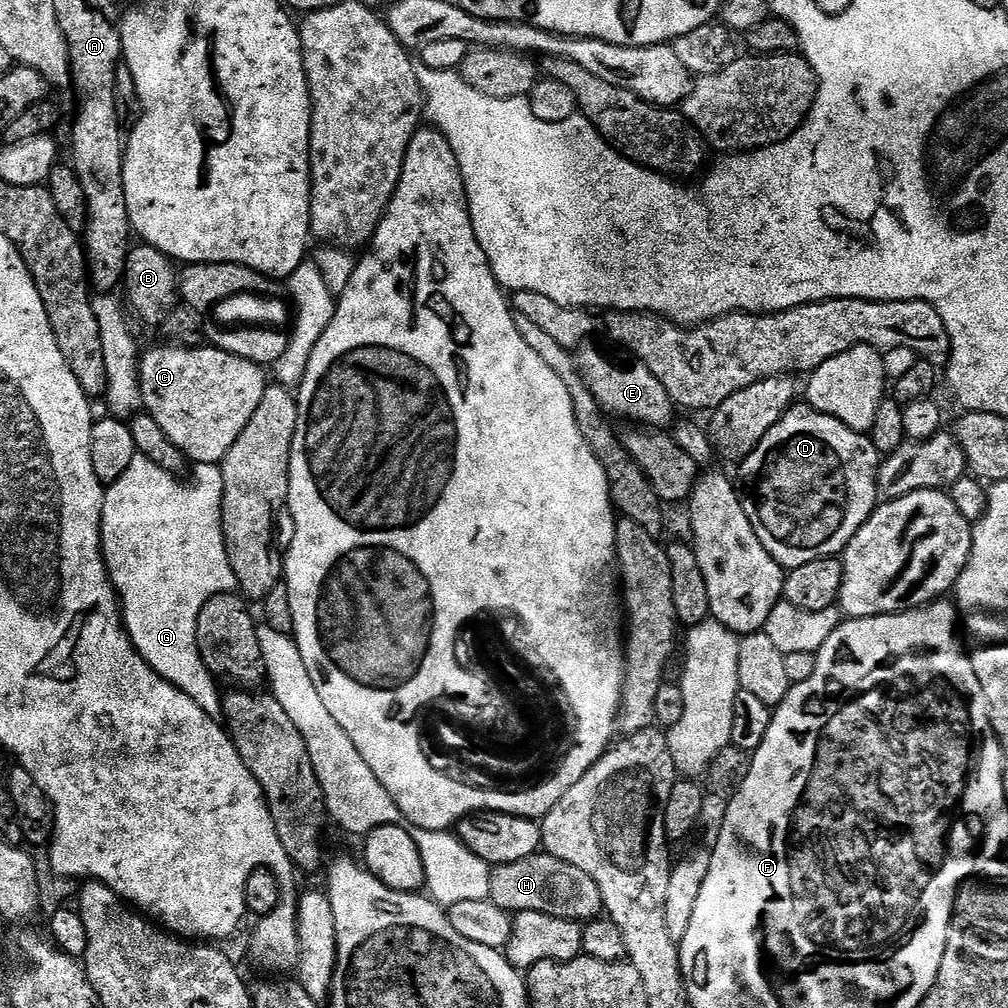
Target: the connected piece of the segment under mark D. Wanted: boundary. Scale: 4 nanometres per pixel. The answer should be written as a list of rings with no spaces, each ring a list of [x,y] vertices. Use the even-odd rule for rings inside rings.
[[[807,406],[788,409],[770,434],[748,455],[739,461],[740,484],[746,518],[754,526],[754,534],[766,546],[768,553],[780,563],[781,568],[791,570],[806,566],[806,562],[821,560],[827,556],[839,557],[858,530],[872,517],[878,507],[876,475],[882,457],[874,446],[871,435],[850,430],[838,418],[830,418]]]

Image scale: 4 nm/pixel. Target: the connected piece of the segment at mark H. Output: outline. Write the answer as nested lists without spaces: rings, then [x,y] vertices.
[[[547,854],[522,858],[522,862],[495,865],[488,900],[509,914],[537,912],[550,914],[550,918],[577,922],[595,920],[604,912],[602,894],[595,882],[585,872],[578,870],[578,866]]]

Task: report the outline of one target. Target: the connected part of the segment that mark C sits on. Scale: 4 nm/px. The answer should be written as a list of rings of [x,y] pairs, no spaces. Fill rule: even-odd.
[[[163,346],[152,348],[139,357],[140,364],[140,402],[143,411],[154,418],[162,428],[162,434],[193,465],[220,464],[226,458],[230,446],[238,442],[238,434],[246,430],[246,422],[254,418],[258,402],[266,387],[265,369],[246,358],[226,352],[222,348],[201,346],[199,348],[181,348]]]

